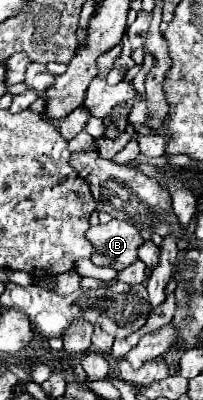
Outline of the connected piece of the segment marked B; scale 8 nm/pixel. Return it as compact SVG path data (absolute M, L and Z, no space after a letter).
M110 220L108 224L92 226L86 236L96 248L92 262L96 266L110 266L118 272L138 260L138 248L144 244L140 232L122 220Z

